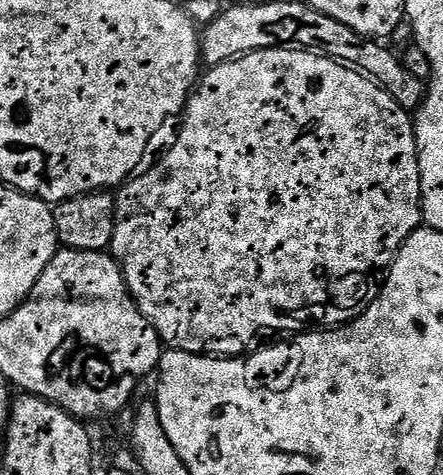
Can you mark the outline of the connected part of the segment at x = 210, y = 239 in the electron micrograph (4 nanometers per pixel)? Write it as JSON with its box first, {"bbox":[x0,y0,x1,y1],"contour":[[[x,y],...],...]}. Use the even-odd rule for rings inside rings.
{"bbox":[109,48,423,358],"contour":[[[287,48],[260,50],[247,56],[240,56],[236,60],[230,60],[226,64],[213,65],[209,71],[210,73],[207,76],[205,73],[201,77],[200,83],[195,87],[184,109],[186,121],[183,122],[182,133],[179,134],[178,141],[171,146],[170,153],[151,172],[143,171],[127,180],[125,184],[121,185],[120,191],[117,193],[114,210],[114,237],[110,243],[109,251],[121,263],[122,275],[126,278],[130,297],[136,302],[136,306],[142,311],[144,318],[148,318],[148,322],[156,329],[158,337],[162,339],[163,345],[167,349],[209,354],[219,358],[238,358],[249,353],[255,347],[254,339],[261,332],[268,331],[269,328],[279,328],[282,332],[291,331],[290,333],[293,333],[295,330],[306,330],[311,326],[341,326],[355,320],[357,316],[362,316],[366,307],[378,297],[378,289],[384,283],[383,273],[394,263],[395,253],[401,248],[403,242],[423,223],[418,147],[414,137],[414,121],[411,113],[404,111],[378,84],[372,83],[368,78],[360,78],[360,74],[352,74],[352,70],[340,66],[334,60],[329,60],[327,56],[318,56],[315,52],[288,50]]]}

